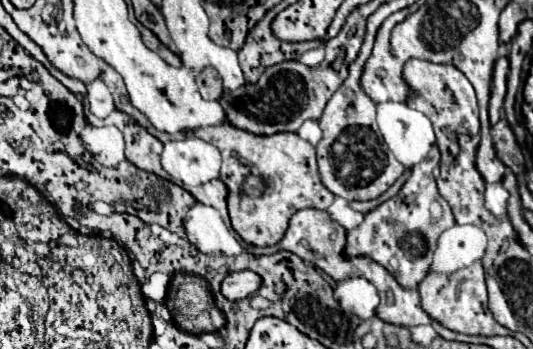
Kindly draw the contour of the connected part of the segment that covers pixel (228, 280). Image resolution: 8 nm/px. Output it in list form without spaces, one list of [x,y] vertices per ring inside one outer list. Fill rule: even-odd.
[[[242,270],[242,272],[230,272],[222,282],[222,294],[228,300],[242,300],[258,292],[262,284],[262,278],[256,272]]]

